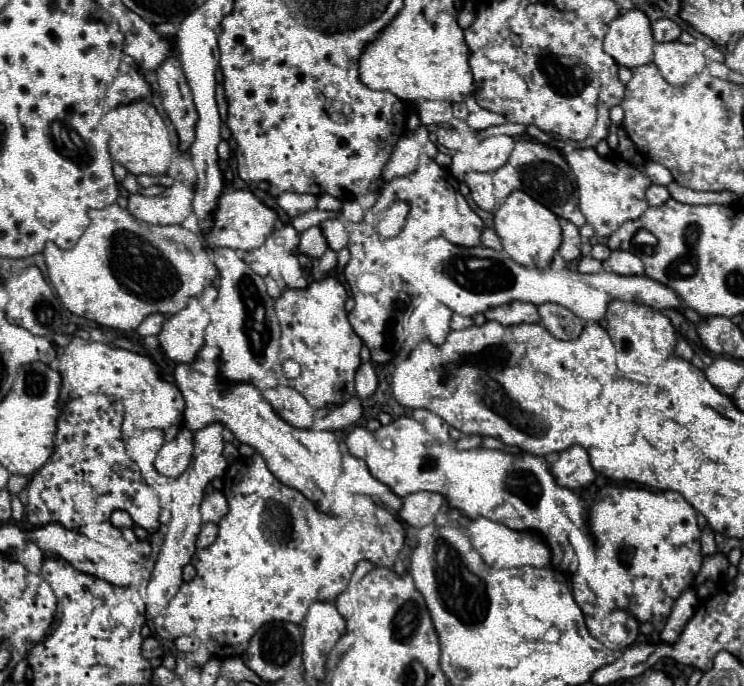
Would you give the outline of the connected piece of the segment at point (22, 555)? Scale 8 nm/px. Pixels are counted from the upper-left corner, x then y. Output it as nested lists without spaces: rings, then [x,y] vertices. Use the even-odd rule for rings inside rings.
[[[27,542],[23,546],[23,550],[19,550],[19,562],[31,570],[31,572],[39,572],[39,566],[41,566],[41,560],[43,560],[43,550],[35,544],[35,542]]]

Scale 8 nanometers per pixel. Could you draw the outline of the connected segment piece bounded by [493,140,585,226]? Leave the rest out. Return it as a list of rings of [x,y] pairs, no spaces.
[[[537,140],[515,142],[515,148],[513,148],[507,164],[503,168],[499,168],[497,172],[493,172],[493,184],[495,184],[497,204],[501,204],[509,192],[523,190],[531,198],[535,198],[537,202],[547,206],[559,218],[565,218],[565,220],[573,222],[575,226],[585,224],[585,218],[575,202],[579,198],[579,194],[577,194],[577,184],[575,184],[575,178],[571,174],[571,168],[563,160],[563,156],[557,150],[549,148],[547,144],[541,144]]]

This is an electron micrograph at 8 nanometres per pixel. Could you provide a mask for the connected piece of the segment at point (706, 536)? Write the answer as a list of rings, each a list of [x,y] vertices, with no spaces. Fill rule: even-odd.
[[[703,532],[703,536],[701,536],[701,554],[703,556],[717,554],[717,546],[715,546],[715,540],[713,540],[713,532]]]

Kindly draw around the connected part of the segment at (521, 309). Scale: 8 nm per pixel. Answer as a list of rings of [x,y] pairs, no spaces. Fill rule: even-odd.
[[[509,302],[503,306],[491,308],[483,314],[487,320],[495,320],[501,326],[511,326],[511,324],[521,324],[521,322],[527,322],[527,324],[541,322],[537,306],[529,304],[529,302]]]

